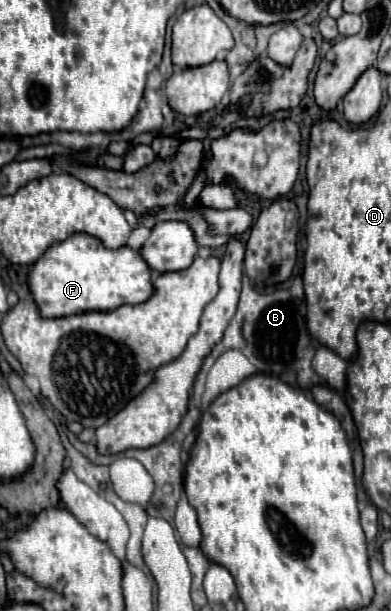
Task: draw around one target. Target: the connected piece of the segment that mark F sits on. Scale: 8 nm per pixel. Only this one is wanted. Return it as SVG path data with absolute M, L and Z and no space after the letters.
M82 233L70 235L48 247L28 273L28 289L44 319L84 311L114 311L126 303L144 303L152 295L150 269L138 251L132 251L130 247L112 251L106 249L100 239Z

